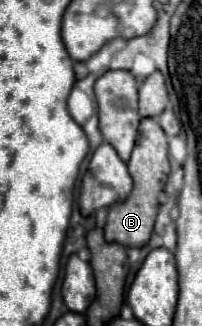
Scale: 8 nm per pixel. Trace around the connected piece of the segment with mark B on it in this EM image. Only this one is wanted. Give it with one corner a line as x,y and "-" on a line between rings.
144,118
140,122
138,140
136,140
136,148
132,152
132,158
128,162
128,170
134,180
134,190
124,202
114,204
108,210
108,222
104,228
104,236
108,242
118,242
128,248
142,248
150,240
154,220
158,214
158,192
162,192
166,178
168,178
168,172
170,172
168,138
154,118

